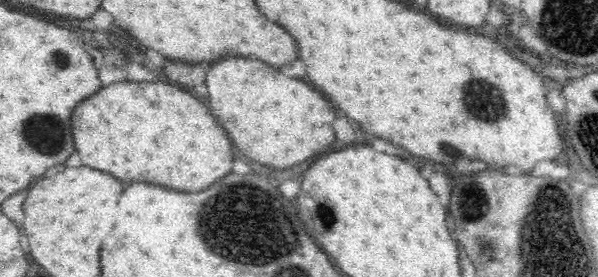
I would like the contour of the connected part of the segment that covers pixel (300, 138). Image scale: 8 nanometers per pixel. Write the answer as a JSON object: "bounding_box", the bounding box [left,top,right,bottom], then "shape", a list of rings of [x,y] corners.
{"bounding_box":[205,57,336,171],"shape":[[[222,57],[222,61],[210,65],[205,83],[210,113],[234,143],[236,154],[250,155],[246,160],[251,163],[284,171],[329,152],[330,145],[336,141],[332,129],[336,113],[330,103],[310,85],[292,81],[263,61],[251,57]]]}

